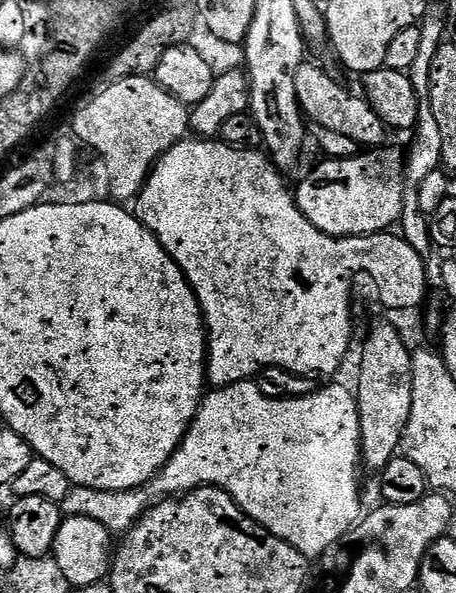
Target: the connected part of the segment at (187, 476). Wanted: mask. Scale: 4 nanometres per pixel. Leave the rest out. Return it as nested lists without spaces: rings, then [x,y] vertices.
[[[255,379],[240,380],[236,384],[231,384],[225,388],[217,388],[209,391],[200,402],[200,408],[196,411],[196,416],[192,420],[188,432],[184,435],[184,441],[178,446],[178,450],[166,462],[166,466],[156,475],[155,480],[144,485],[143,488],[126,490],[125,492],[107,492],[106,490],[94,490],[93,488],[78,488],[73,486],[66,494],[62,505],[64,516],[85,516],[94,518],[94,522],[102,522],[102,526],[108,528],[109,533],[123,534],[132,529],[132,525],[140,519],[143,512],[147,512],[150,502],[159,502],[169,498],[175,498],[185,492],[192,492],[196,488],[222,488],[234,498],[237,506],[254,522],[258,522],[270,534],[282,538],[294,550],[298,550],[305,558],[315,558],[334,542],[338,542],[351,530],[355,528],[361,519],[360,512],[360,472],[362,473],[362,461],[360,458],[360,416],[356,398],[351,387],[343,388],[337,382],[329,383],[327,386],[320,386],[317,392],[312,392],[309,396],[296,396],[293,400],[275,400],[272,396],[267,396],[262,389],[256,385]]]

